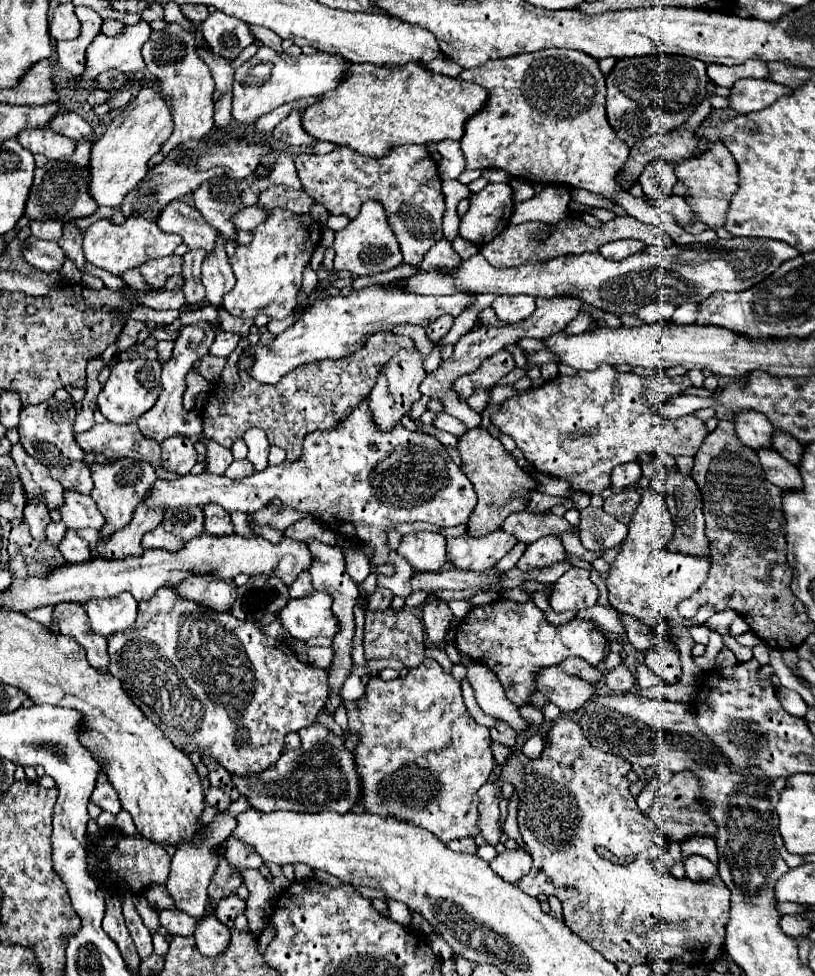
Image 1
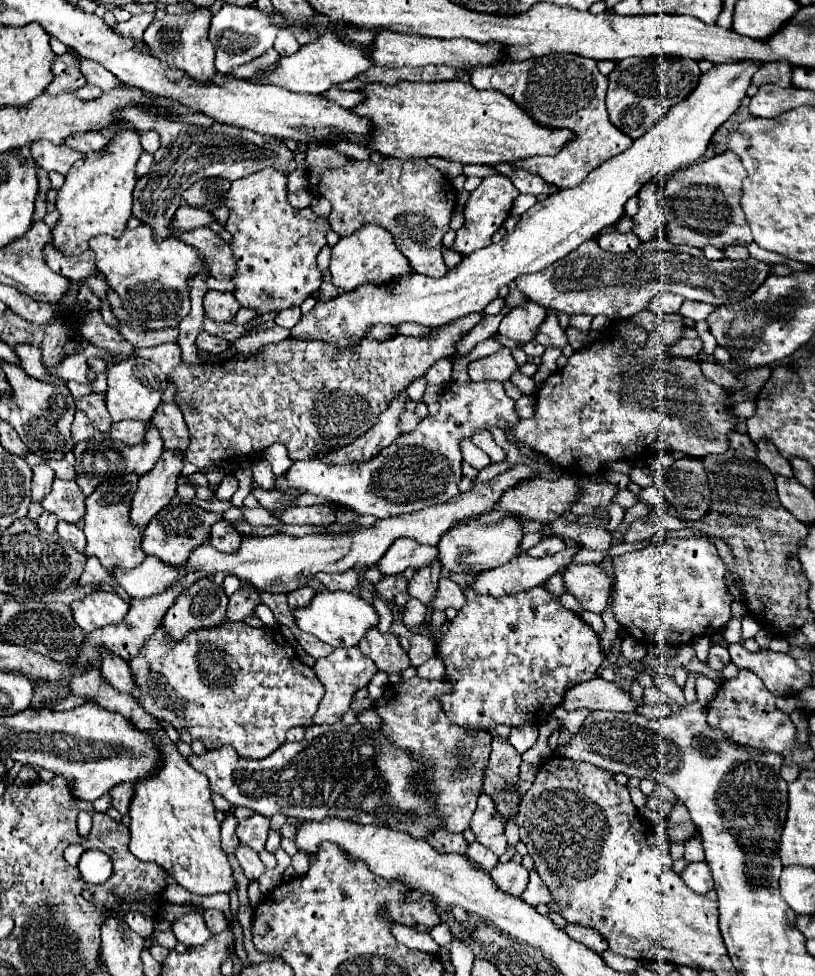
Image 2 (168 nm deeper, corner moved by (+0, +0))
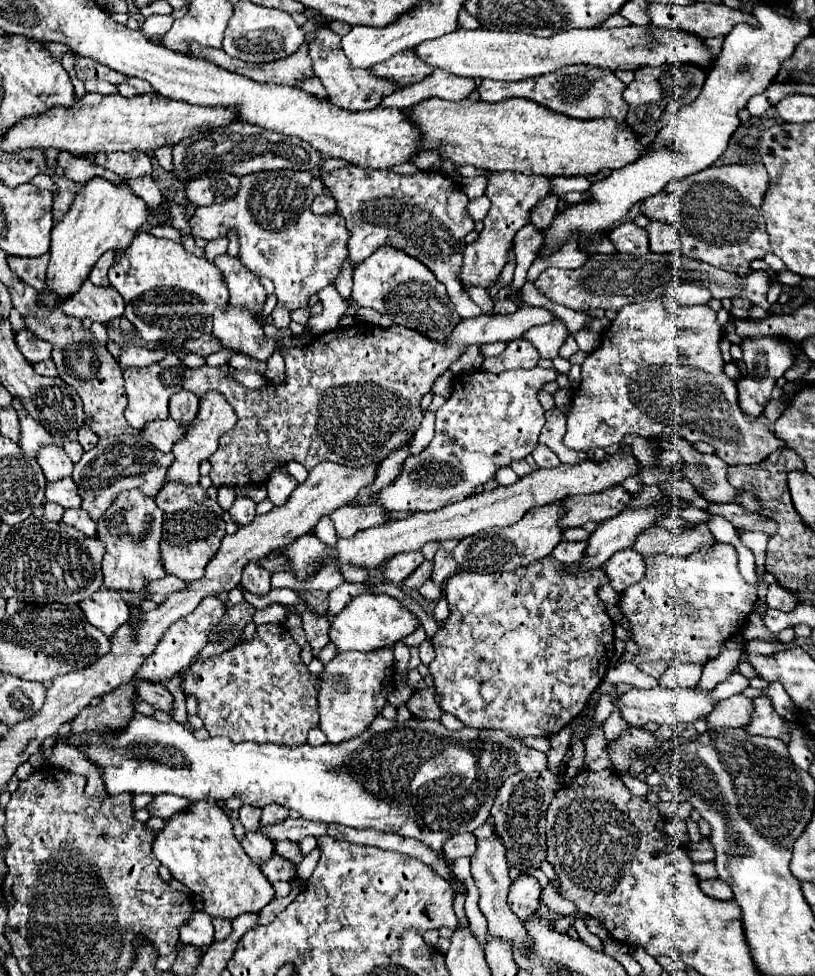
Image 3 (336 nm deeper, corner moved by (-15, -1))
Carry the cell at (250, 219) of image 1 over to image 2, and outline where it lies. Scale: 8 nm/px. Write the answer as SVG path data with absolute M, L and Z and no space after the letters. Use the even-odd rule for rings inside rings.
M182 205L174 215L172 227L174 227L174 231L186 231L186 229L196 229L196 227L206 227L206 225L216 223L216 221L218 219L206 209Z

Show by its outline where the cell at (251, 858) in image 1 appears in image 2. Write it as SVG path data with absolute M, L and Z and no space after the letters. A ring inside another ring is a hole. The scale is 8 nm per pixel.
M256 813L254 817L238 823L238 827L236 827L238 841L248 845L250 849L254 849L256 853L260 853L260 851L264 851L264 845L266 845L268 827L270 827L270 819Z

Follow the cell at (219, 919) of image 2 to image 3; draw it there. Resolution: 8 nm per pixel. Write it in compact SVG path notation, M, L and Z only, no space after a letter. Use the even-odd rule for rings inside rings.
M213 920L213 928L215 928L215 942L225 940L231 934L231 922L227 920Z

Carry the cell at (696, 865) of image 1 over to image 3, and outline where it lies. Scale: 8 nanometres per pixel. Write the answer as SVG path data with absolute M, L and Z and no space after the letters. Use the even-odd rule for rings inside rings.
M701 880L701 890L715 900L733 900L733 892L729 884L723 884L723 880Z

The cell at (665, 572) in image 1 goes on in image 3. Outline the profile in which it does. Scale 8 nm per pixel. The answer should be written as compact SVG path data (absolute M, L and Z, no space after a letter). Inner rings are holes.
M716 543L707 554L673 558L645 558L647 572L641 582L621 594L621 610L631 622L637 654L633 664L663 660L669 666L701 664L719 656L719 646L733 634L739 634L757 600L755 586L749 586L737 568L737 550Z

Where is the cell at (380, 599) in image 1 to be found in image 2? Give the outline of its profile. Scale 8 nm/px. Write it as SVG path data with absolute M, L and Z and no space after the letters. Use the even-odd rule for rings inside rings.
M392 575L392 577L384 577L380 583L376 583L374 589L384 601L392 603L398 593L406 591L406 581L404 581L402 575Z

